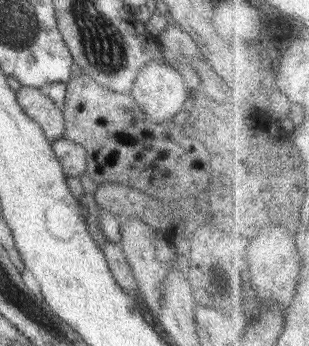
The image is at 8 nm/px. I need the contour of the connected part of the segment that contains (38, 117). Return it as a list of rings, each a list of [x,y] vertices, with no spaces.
[[[22,86],[17,93],[20,107],[36,123],[40,124],[48,138],[58,140],[65,135],[65,121],[62,108],[58,107],[38,88]]]

